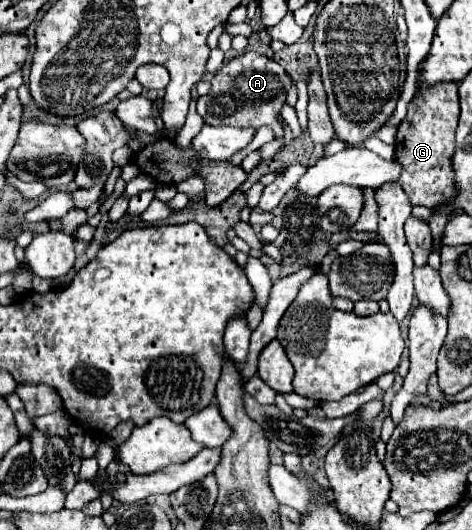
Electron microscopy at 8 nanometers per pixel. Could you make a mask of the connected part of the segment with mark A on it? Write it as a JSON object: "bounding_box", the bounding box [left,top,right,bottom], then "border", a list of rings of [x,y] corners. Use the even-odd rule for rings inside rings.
{"bounding_box":[197,51,293,139],"border":[[[245,51],[237,57],[231,59],[233,65],[227,67],[227,69],[221,69],[213,75],[211,83],[211,91],[205,95],[205,97],[199,97],[197,99],[197,111],[199,115],[203,117],[203,121],[207,125],[233,125],[233,127],[253,127],[255,131],[261,129],[263,125],[267,125],[273,133],[275,133],[275,139],[283,139],[283,125],[279,121],[279,113],[281,113],[281,107],[285,105],[285,97],[287,97],[287,89],[293,85],[289,73],[279,65],[275,63],[273,59],[265,57],[265,55],[259,55],[255,51]]]}

